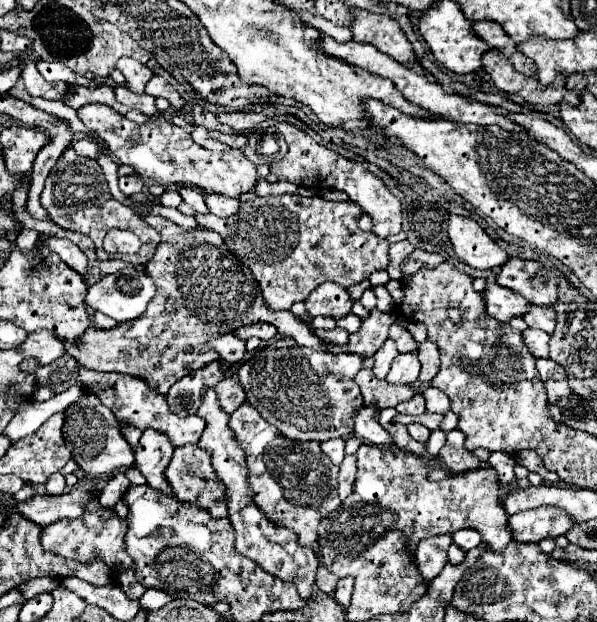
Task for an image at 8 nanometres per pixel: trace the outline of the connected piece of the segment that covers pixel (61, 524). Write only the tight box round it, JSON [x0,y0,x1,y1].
[42,500,146,600]

